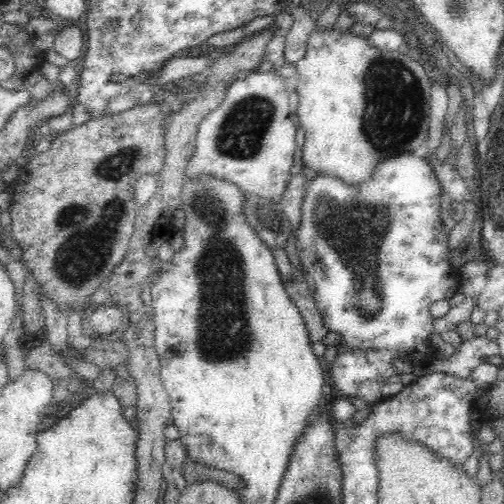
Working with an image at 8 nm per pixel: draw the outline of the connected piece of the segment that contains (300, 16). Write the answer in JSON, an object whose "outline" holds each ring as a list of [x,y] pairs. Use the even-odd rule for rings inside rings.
{"outline":[[[301,3],[294,10],[294,23],[286,38],[284,58],[291,63],[297,63],[306,56],[310,34],[315,31],[315,16],[307,11],[307,3]]]}

